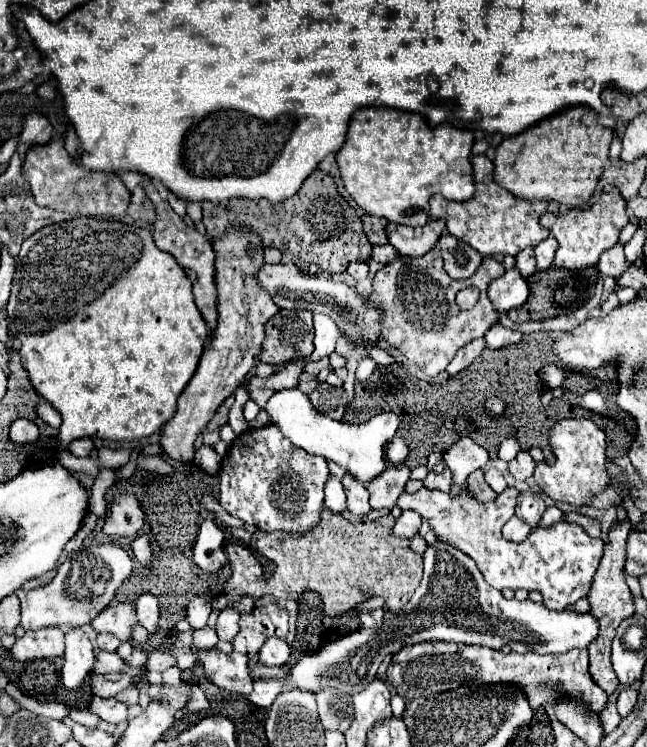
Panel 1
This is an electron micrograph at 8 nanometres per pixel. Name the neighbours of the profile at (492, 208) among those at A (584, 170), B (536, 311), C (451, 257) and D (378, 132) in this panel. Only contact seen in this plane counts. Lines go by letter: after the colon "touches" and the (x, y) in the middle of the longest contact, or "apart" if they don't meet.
A: touches (506, 188)
B: apart
C: touches (465, 242)
D: touches (452, 200)

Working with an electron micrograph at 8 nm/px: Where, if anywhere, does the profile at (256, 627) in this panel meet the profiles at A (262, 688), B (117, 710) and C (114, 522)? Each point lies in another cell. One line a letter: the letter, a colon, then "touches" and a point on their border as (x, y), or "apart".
A: apart
B: apart
C: apart

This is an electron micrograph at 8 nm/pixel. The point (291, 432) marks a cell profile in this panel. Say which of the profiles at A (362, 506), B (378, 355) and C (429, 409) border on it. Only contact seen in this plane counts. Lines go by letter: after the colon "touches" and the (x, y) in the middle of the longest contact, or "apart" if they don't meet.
A: touches (355, 479)
B: apart
C: touches (376, 414)

